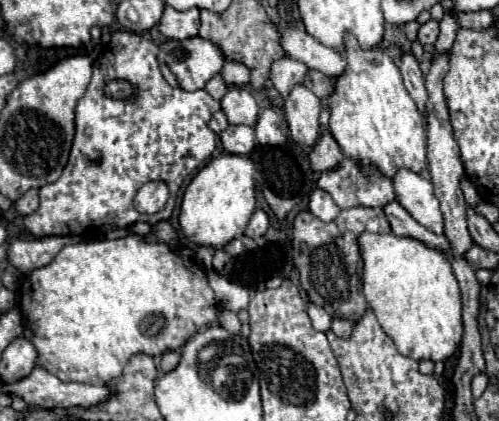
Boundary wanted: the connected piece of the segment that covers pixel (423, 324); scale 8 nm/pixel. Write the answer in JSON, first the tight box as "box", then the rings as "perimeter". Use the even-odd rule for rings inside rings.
{"box":[359,232,463,360],"perimeter":[[[363,232],[359,236],[359,246],[363,252],[363,294],[369,308],[375,312],[381,328],[393,340],[397,350],[413,360],[447,360],[455,354],[461,336],[463,336],[463,320],[461,320],[461,292],[459,284],[453,276],[451,264],[447,258],[425,244],[403,238],[395,234],[371,234]]]}

